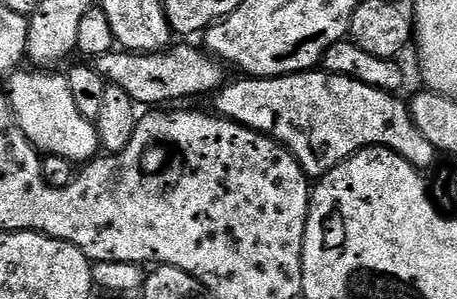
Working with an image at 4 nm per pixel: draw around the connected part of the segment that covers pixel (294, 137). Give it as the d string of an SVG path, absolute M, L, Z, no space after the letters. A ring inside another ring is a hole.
M307 71L304 73L290 73L287 77L259 77L257 79L242 79L246 81L234 81L223 84L217 93L213 94L212 106L213 112L219 117L226 117L229 121L240 123L244 127L248 127L257 133L263 133L265 137L271 137L274 141L278 141L286 147L286 150L298 160L300 167L306 172L307 177L317 179L328 175L328 171L335 169L340 163L344 163L353 153L359 153L362 149L391 149L396 151L396 155L400 155L409 165L419 171L427 171L434 165L434 157L436 158L436 150L432 147L432 143L428 143L428 139L420 133L420 127L416 125L410 114L410 106L405 100L401 101L401 96L385 93L376 87L368 87L368 83L360 83L351 77L341 77L335 73L325 71Z

